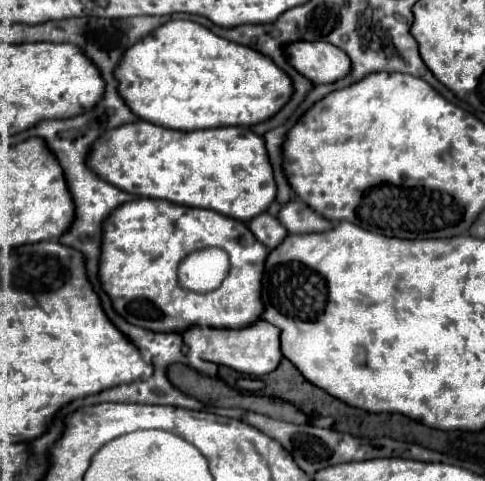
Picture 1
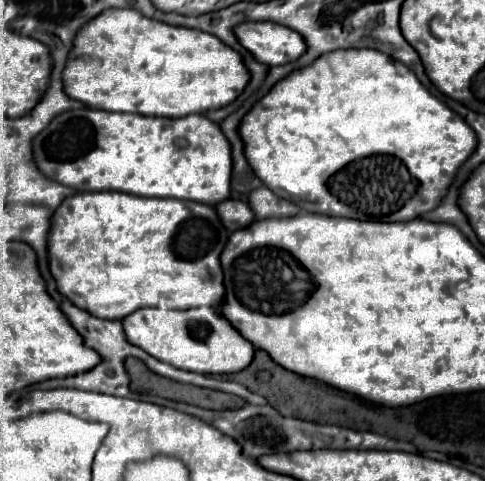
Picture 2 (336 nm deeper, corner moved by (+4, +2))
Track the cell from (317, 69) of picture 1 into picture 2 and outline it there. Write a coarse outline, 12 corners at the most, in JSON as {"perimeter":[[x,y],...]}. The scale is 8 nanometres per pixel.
{"perimeter":[[275,22],[233,28],[239,44],[265,66],[297,60],[299,32]]}

